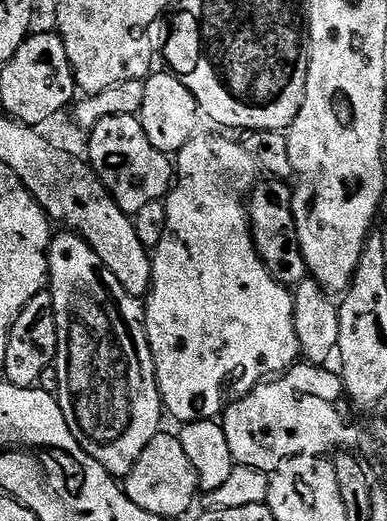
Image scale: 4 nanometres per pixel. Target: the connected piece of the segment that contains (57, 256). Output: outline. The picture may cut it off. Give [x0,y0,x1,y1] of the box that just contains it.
[47,231,163,474]

